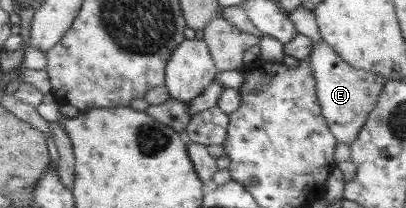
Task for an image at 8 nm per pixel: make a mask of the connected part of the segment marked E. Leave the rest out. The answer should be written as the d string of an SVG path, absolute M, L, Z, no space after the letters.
M326 40L315 43L309 61L316 78L316 92L322 116L328 121L337 141L351 146L358 139L371 113L376 110L378 99L383 95L390 79L382 77L382 74L353 68Z

